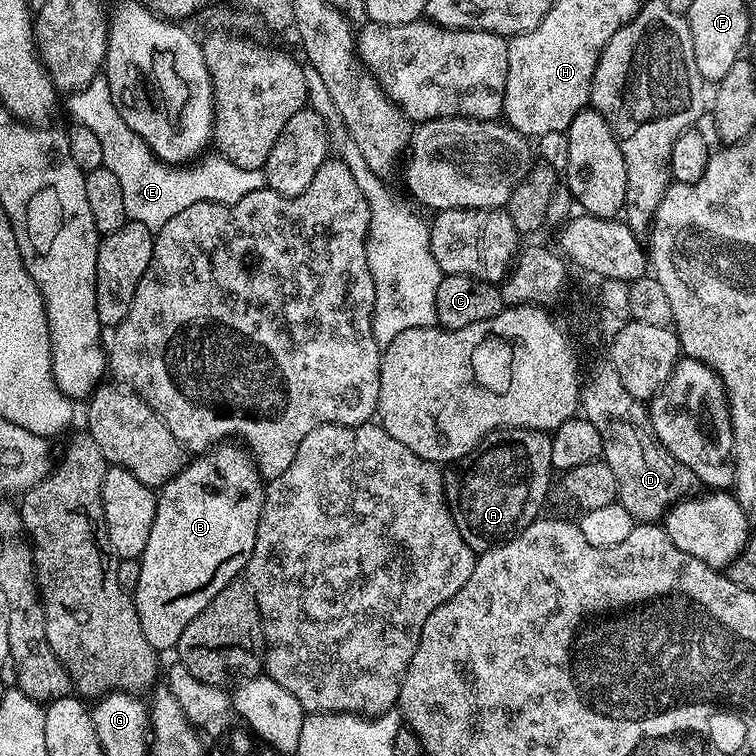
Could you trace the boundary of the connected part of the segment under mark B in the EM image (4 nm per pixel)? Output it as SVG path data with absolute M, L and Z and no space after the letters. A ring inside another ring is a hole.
M236 442L221 443L189 459L184 469L159 489L154 526L150 526L150 539L138 561L140 577L134 593L142 634L146 634L146 642L150 642L157 653L164 654L167 648L168 651L175 649L178 638L182 638L182 630L186 630L186 626L190 626L190 622L247 569L250 554L254 554L254 538L264 510L265 491L266 481L252 453Z

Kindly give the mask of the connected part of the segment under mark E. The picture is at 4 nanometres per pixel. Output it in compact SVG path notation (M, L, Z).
M103 74L95 76L85 88L71 93L66 100L66 112L75 123L88 127L102 146L104 167L115 174L122 185L122 199L126 202L126 214L129 220L142 222L142 226L158 230L170 222L176 214L182 214L186 206L194 206L198 202L214 202L215 204L233 204L246 194L254 194L254 190L266 187L264 173L261 170L242 170L242 166L234 166L234 162L223 158L208 160L201 168L179 168L167 166L156 159L126 122L122 122L122 114L118 114L118 106L114 106L114 98L110 94L108 79Z

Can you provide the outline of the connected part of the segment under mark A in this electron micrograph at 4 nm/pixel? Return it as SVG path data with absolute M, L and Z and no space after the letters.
M502 428L493 432L482 447L472 455L459 461L460 477L456 480L455 518L458 534L462 534L462 542L470 546L474 553L488 552L507 540L512 540L526 526L530 526L541 515L544 499L548 496L548 487L554 484L554 469L550 450L552 438L544 432L536 432L533 428Z

